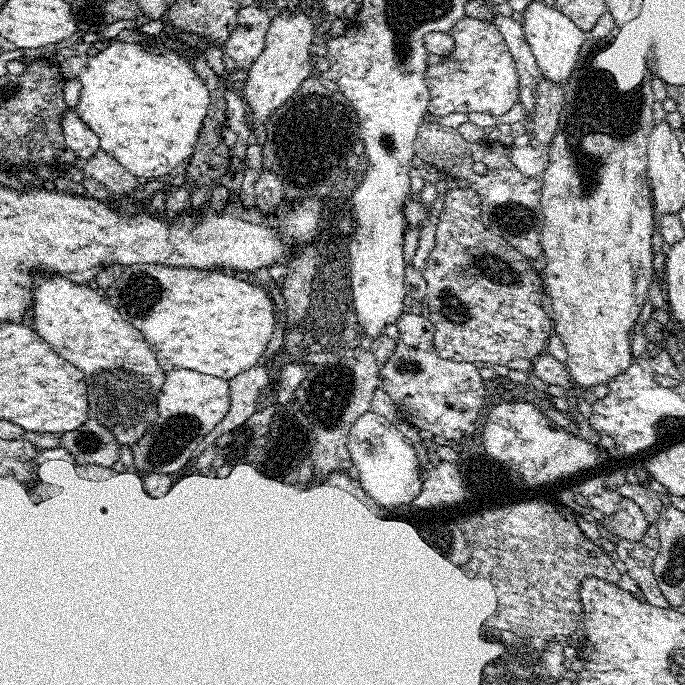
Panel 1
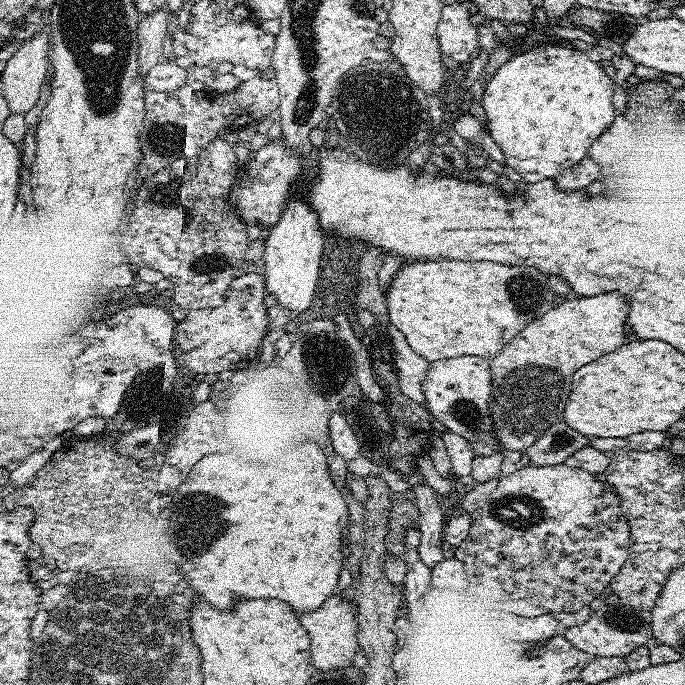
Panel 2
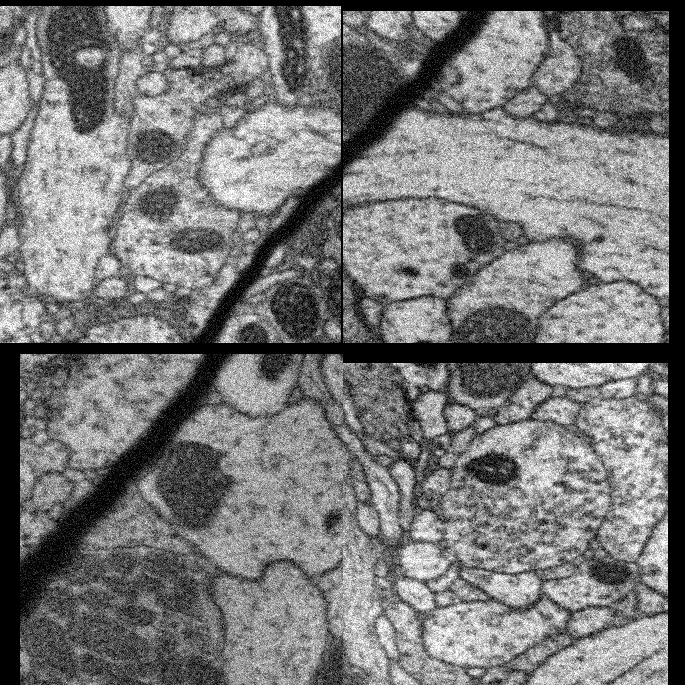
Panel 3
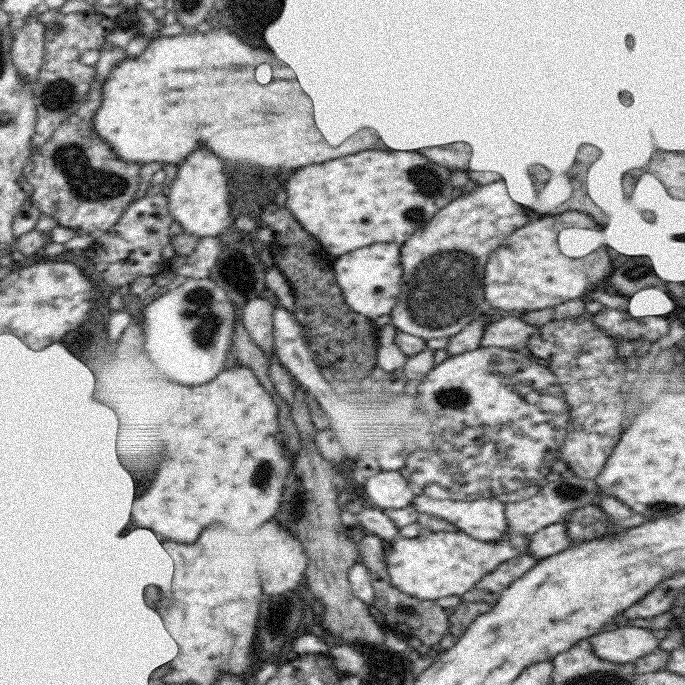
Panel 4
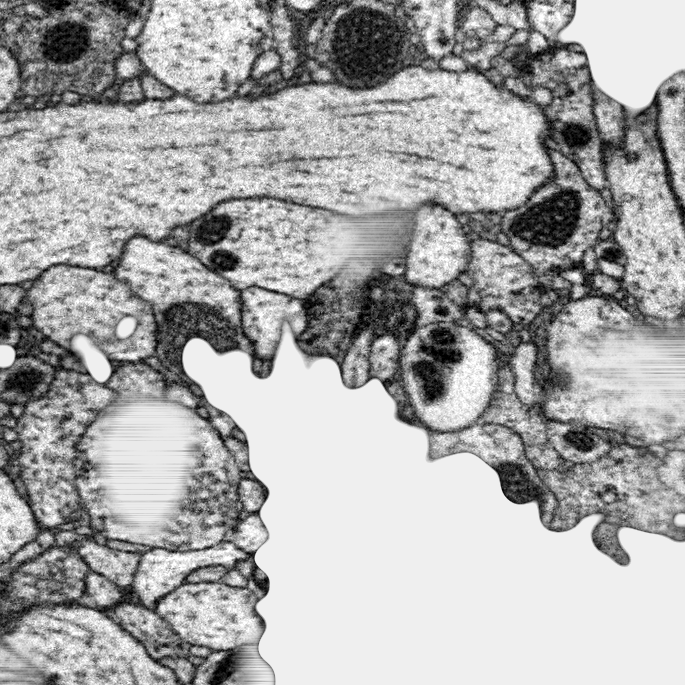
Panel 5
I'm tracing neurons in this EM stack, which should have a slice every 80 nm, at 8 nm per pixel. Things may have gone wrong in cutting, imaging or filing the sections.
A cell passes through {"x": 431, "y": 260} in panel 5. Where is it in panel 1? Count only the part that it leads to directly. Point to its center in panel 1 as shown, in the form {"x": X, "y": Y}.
{"x": 380, "y": 64}

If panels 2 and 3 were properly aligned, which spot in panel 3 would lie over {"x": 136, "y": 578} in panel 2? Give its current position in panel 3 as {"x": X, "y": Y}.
{"x": 134, "y": 558}

